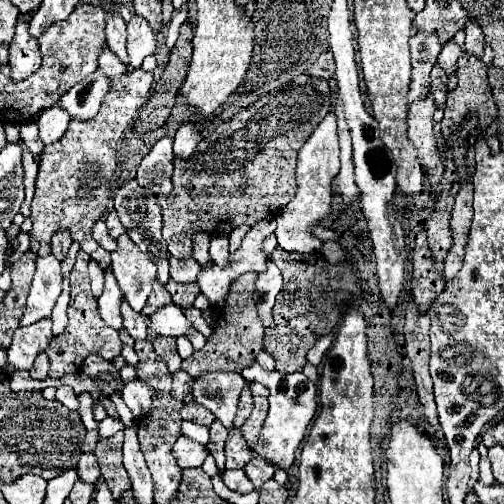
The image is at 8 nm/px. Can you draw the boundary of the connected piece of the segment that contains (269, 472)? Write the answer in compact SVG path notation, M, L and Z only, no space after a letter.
M253 456L253 458L245 464L243 470L245 470L245 474L249 476L249 480L253 482L255 488L261 488L267 480L273 478L273 472L275 472L275 468L273 468L269 462L265 462L263 458L259 458L259 456Z

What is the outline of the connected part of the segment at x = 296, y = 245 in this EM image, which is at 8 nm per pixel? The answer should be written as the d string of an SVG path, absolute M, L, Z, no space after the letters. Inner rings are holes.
M329 112L315 132L309 136L309 140L303 144L299 150L299 162L297 162L297 194L295 198L279 210L277 214L277 242L285 252L301 252L301 254L311 254L311 252L321 252L323 242L313 236L311 228L319 224L321 220L331 216L331 202L333 202L333 192L331 192L331 180L339 172L339 144L337 144L337 116L335 112Z

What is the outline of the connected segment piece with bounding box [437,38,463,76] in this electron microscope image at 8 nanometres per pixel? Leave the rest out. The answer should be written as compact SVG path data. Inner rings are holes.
M451 38L449 42L443 44L443 50L441 50L439 58L437 58L437 64L439 64L439 66L441 66L441 68L451 76L451 74L455 72L455 68L457 68L457 60L459 60L461 54L463 54L461 46L455 44L455 40Z

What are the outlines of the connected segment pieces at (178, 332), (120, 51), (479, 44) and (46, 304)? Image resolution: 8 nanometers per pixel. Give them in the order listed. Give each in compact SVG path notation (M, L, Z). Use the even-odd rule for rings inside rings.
M169 304L151 316L149 328L161 336L185 336L193 330L193 322L183 314L181 308Z
M107 14L105 32L107 32L107 46L125 64L125 72L133 72L133 68L127 64L127 28L123 18L117 14Z
M469 20L469 22L465 24L465 34L467 34L465 44L463 44L465 52L471 52L471 54L483 54L485 38L483 38L481 28L479 28L475 22L471 22L471 20Z
M53 254L37 256L37 270L31 282L21 326L29 326L39 320L51 318L51 310L61 294L61 280L63 274L59 268L59 260Z

